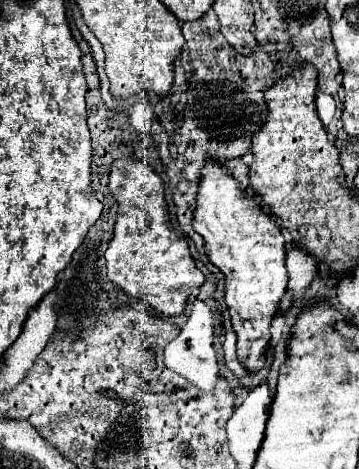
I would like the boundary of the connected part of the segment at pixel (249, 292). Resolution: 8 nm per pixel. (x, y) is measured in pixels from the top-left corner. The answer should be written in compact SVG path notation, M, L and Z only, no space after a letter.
M207 163L197 193L193 229L205 239L209 261L225 275L225 303L237 333L237 359L255 375L265 367L265 353L271 339L271 323L287 289L285 237L271 215L249 207L245 193L219 163Z

